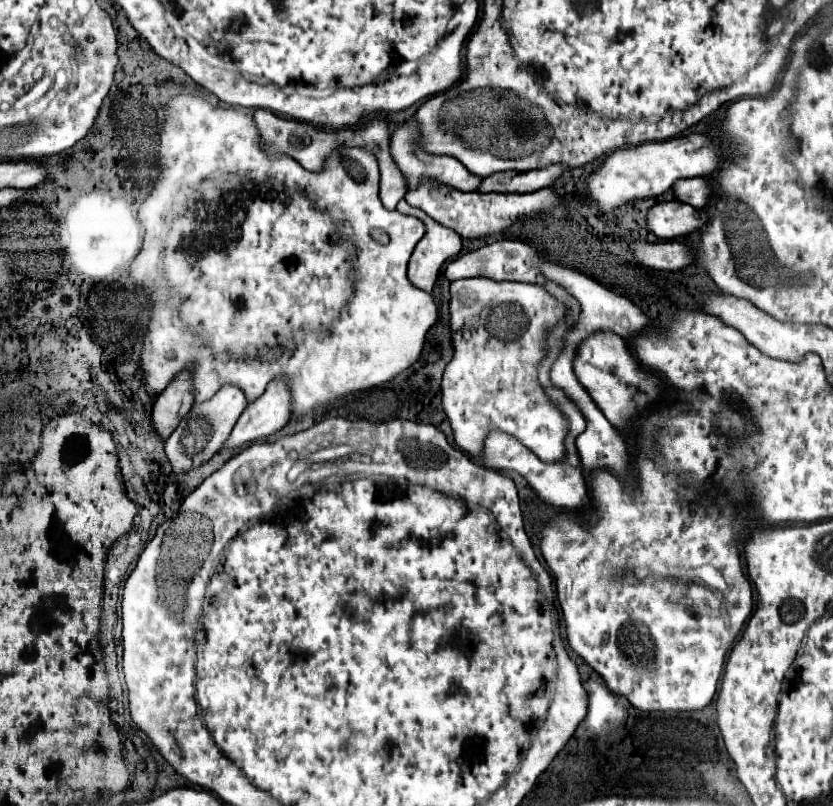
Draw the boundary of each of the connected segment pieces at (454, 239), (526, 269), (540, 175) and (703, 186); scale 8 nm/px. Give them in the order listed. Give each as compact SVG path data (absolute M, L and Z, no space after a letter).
M404 199L398 203L396 209L400 213L406 213L406 215L420 219L426 225L426 233L418 241L418 245L410 257L408 279L414 287L430 293L436 283L436 277L438 277L442 263L460 253L462 237L456 231L442 227L440 223L430 219L424 211L418 211L416 207L408 205Z
M502 239L502 241L494 241L490 245L484 245L476 251L468 251L456 259L452 259L446 267L446 279L448 281L456 281L456 279L464 279L464 277L486 277L492 281L522 281L522 283L532 283L532 285L544 285L544 289L552 295L552 293L566 293L564 289L560 289L558 285L550 283L548 279L544 279L538 273L536 263L542 257L526 243L522 241L510 241L510 239Z
M544 167L544 169L532 169L526 173L518 171L504 171L494 173L482 179L478 191L482 193L534 193L538 189L550 187L560 175L566 171L566 167Z
M692 177L692 179L680 179L674 183L674 195L682 203L690 203L696 209L702 209L708 201L710 187L704 177Z

